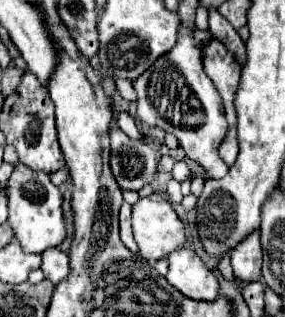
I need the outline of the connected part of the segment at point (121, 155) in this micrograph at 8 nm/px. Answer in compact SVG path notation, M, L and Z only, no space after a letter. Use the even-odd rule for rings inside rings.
M110 127L110 167L120 189L140 191L148 185L158 169L152 147L144 141L130 139L118 127Z

